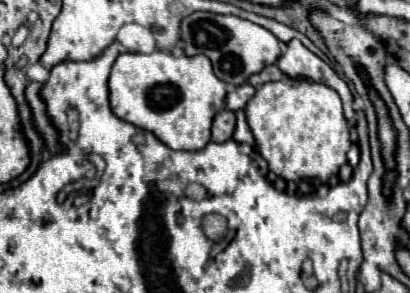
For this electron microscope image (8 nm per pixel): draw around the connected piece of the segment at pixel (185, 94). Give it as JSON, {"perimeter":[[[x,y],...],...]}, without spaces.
{"perimeter":[[[153,51],[149,55],[123,53],[113,63],[109,75],[111,111],[123,121],[155,133],[171,149],[183,149],[183,151],[203,149],[211,139],[211,121],[215,113],[221,111],[225,105],[225,95],[227,95],[227,85],[221,79],[217,79],[211,61],[205,55],[173,57],[169,51]]]}

